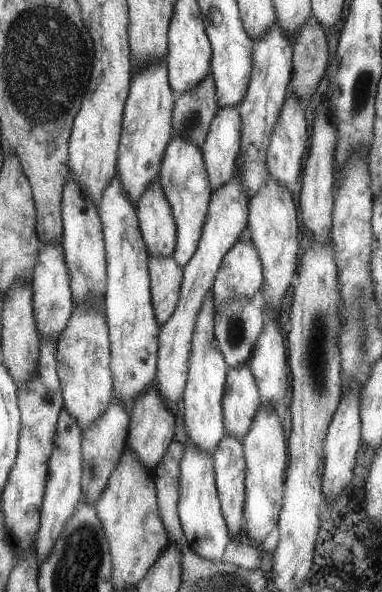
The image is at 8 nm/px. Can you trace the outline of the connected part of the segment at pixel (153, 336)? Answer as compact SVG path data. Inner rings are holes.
M118 172L102 193L97 207L102 220L107 284L104 310L109 329L110 369L113 375L114 399L129 404L146 389L155 385L160 325L151 298L151 283L146 242L142 237L137 207L126 197Z

